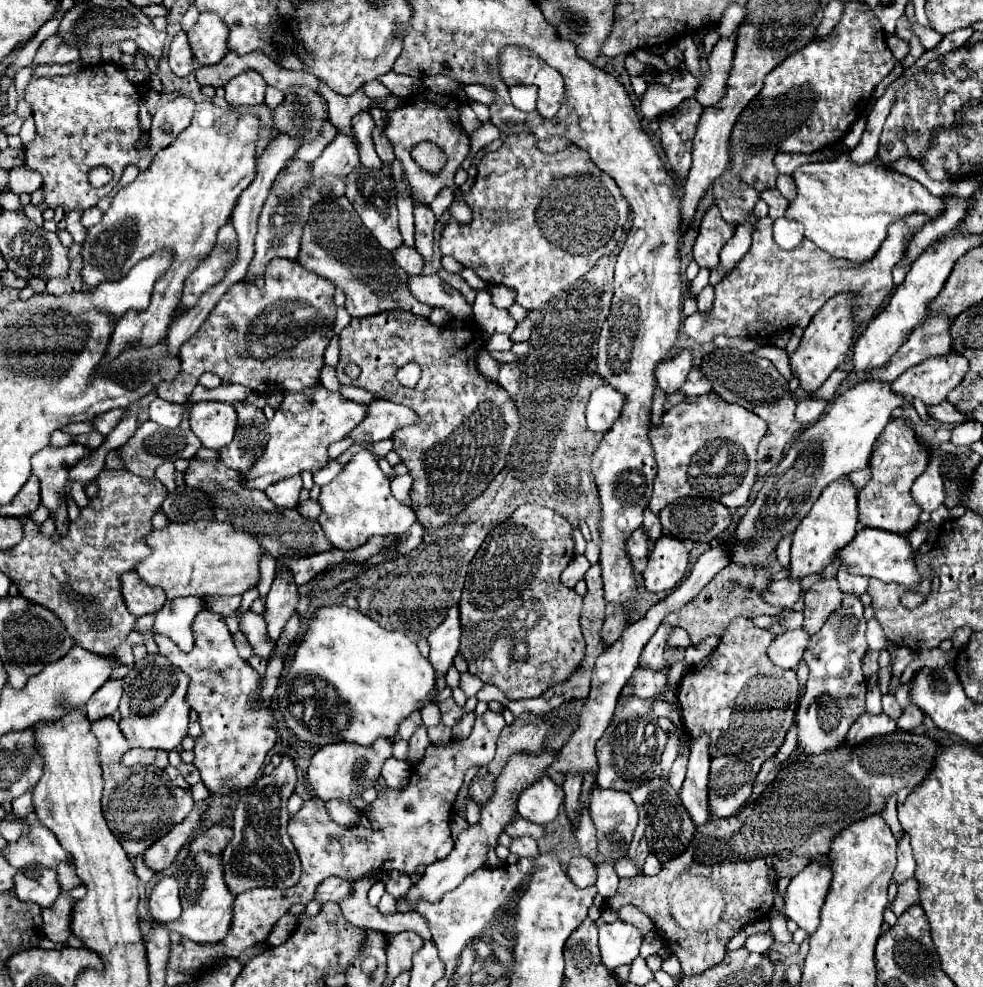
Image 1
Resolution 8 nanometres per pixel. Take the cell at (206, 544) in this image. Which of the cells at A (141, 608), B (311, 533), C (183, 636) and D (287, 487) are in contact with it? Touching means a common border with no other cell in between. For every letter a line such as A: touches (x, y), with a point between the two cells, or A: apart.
A: touches (148, 583)
B: touches (241, 529)
C: touches (183, 596)
D: apart

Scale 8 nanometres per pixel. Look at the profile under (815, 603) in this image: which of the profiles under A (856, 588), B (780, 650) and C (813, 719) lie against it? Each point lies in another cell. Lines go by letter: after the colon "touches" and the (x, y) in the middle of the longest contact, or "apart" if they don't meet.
A: touches (838, 585)
B: touches (806, 631)
C: touches (829, 615)

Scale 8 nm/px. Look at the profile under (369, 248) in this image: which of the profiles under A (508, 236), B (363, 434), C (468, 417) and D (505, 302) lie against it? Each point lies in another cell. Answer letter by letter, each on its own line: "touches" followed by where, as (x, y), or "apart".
A: apart
B: apart
C: touches (392, 310)
D: apart

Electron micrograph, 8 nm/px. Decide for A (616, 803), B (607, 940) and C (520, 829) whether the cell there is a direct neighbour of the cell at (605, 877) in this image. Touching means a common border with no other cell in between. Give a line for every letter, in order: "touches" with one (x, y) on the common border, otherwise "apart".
A: touches (607, 860)
B: apart
C: apart

